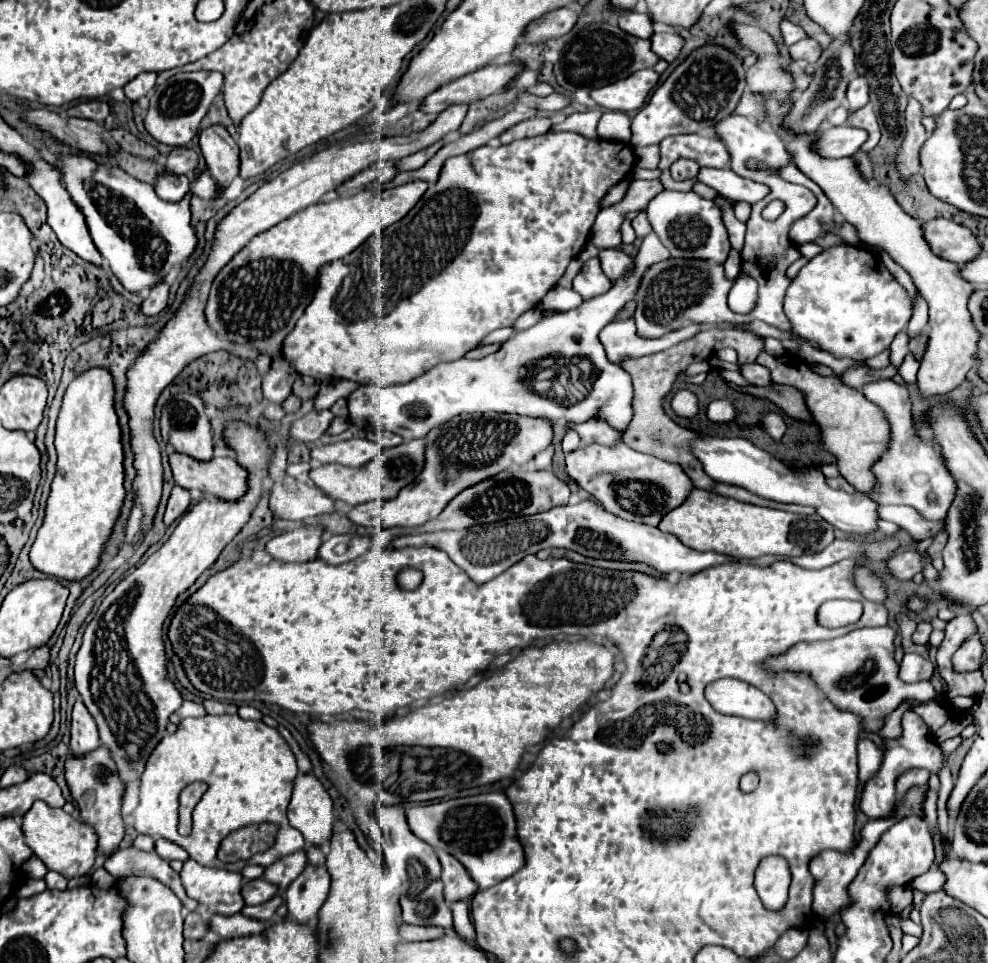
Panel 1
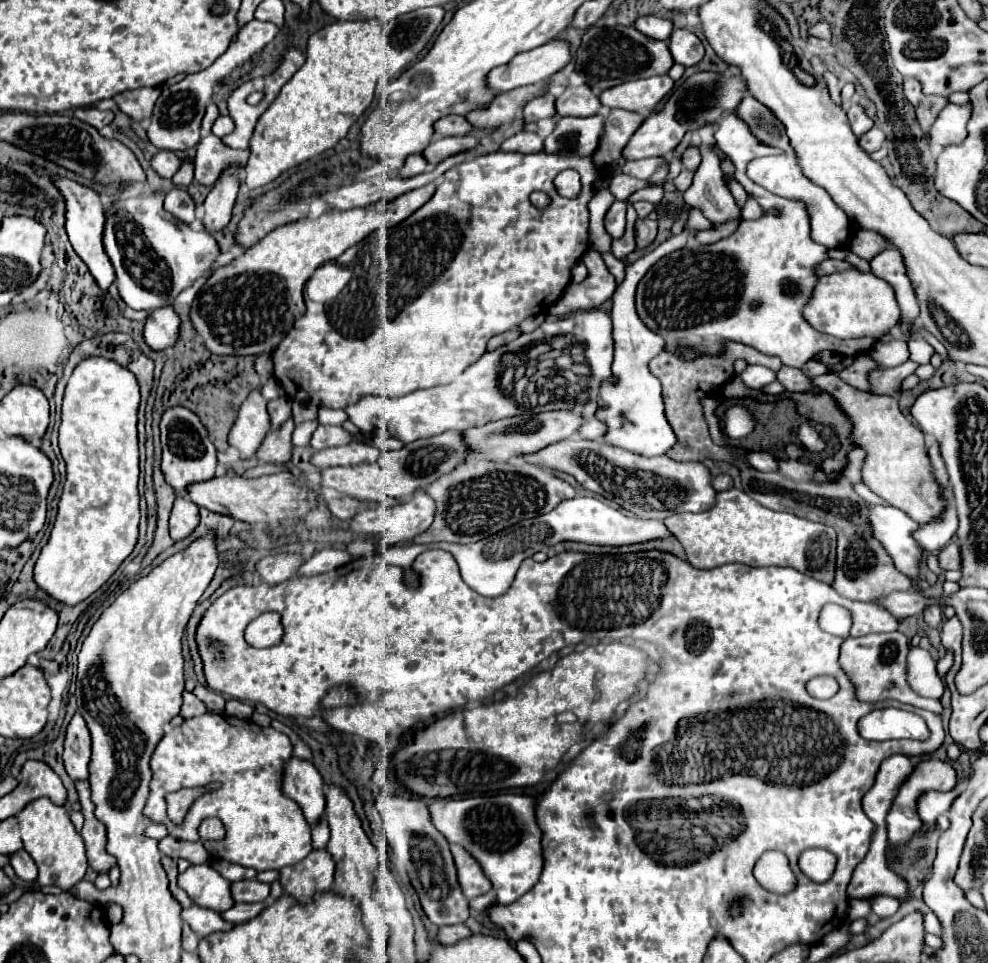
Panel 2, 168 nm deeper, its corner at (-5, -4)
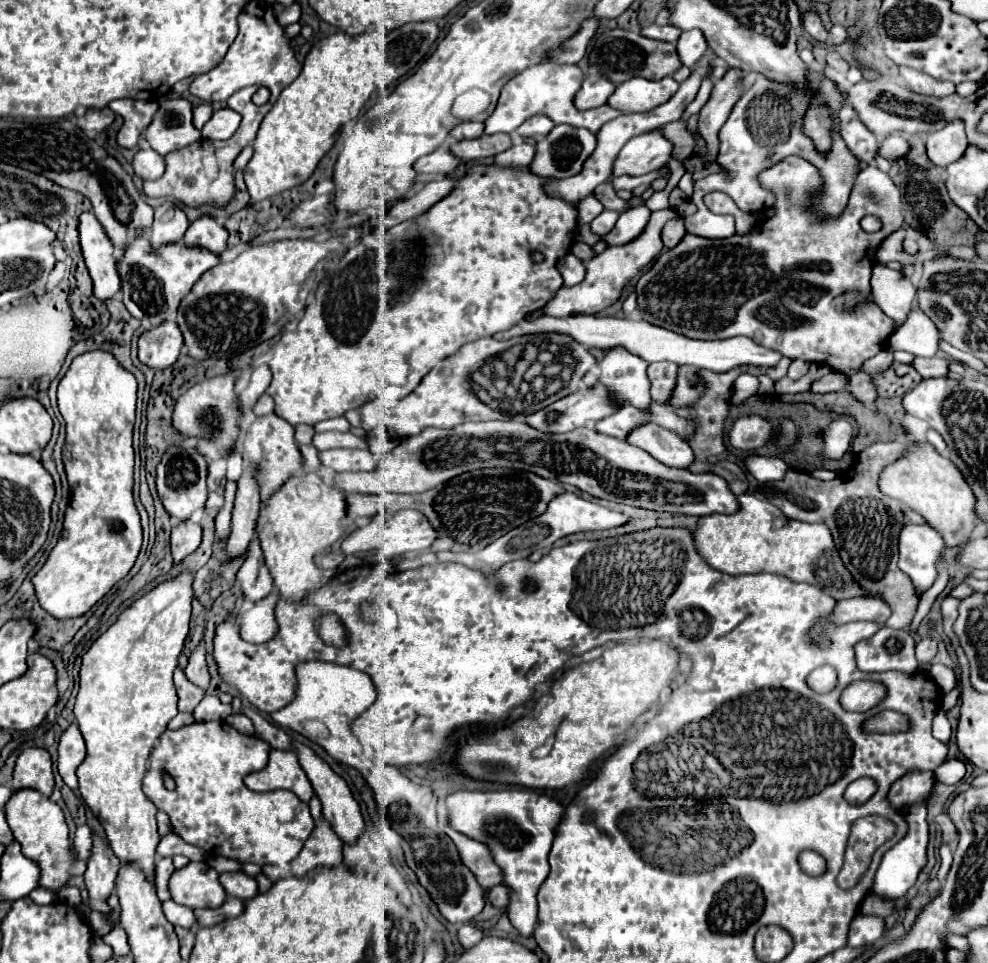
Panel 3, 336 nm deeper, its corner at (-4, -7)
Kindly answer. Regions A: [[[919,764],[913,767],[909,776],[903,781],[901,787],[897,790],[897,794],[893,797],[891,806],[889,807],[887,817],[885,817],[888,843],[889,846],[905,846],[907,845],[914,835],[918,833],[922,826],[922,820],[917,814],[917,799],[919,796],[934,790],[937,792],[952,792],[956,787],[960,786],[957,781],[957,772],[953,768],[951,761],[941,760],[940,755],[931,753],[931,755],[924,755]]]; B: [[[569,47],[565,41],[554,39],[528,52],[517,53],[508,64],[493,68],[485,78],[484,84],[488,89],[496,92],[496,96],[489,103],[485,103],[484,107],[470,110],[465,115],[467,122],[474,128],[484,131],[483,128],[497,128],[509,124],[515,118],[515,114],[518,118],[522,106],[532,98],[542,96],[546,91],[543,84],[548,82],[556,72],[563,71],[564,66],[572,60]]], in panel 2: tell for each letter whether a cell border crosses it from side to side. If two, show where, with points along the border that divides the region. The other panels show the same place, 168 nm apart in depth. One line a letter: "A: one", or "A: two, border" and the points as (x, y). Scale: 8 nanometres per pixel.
A: one
B: two, border (542, 84), (539, 82), (532, 83), (496, 95)

